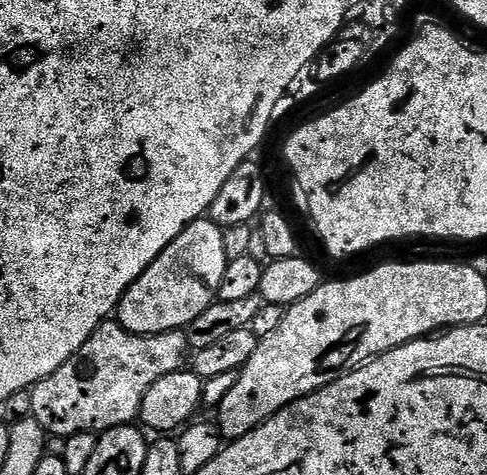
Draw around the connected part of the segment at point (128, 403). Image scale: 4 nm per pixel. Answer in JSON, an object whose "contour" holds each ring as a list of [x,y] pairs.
{"contour":[[[116,320],[104,321],[91,339],[79,347],[77,354],[59,367],[59,371],[33,386],[34,409],[31,415],[45,428],[46,434],[66,438],[80,433],[100,435],[120,425],[134,424],[140,418],[143,395],[151,391],[151,383],[163,379],[163,375],[178,372],[190,353],[189,341],[180,329],[170,333],[132,333]]]}

